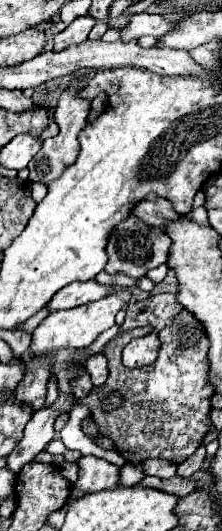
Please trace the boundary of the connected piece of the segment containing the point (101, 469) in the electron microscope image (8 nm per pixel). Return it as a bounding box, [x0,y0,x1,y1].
[74,456,120,492]

